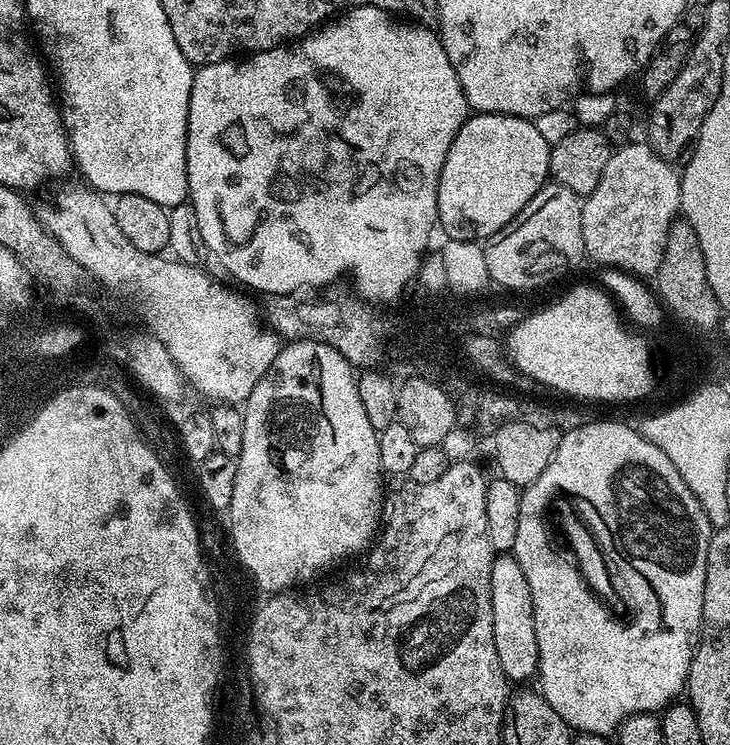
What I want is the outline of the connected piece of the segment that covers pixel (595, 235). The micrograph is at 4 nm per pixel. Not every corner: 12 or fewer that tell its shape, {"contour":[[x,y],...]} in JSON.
{"contour":[[619,145],[583,201],[593,265],[660,269],[680,172]]}

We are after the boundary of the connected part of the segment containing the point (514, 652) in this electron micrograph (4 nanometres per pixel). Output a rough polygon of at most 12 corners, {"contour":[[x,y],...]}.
{"contour":[[515,556],[490,570],[494,650],[509,681],[537,675],[530,582]]}

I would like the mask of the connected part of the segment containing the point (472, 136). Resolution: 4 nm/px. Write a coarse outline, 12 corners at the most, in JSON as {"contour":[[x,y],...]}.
{"contour":[[469,115],[446,154],[436,215],[484,242],[549,183],[533,121]]}

